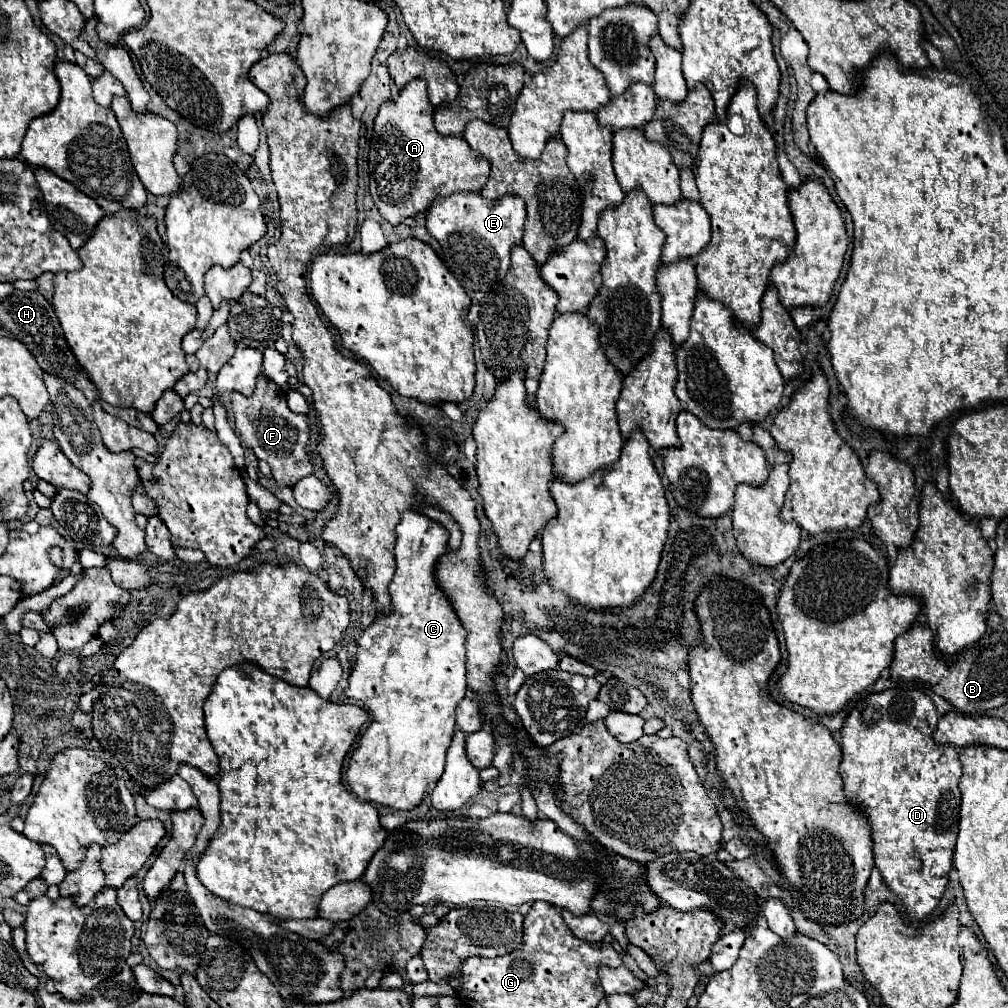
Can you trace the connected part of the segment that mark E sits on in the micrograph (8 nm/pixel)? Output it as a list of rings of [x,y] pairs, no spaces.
[[[453,193],[443,201],[433,201],[427,211],[427,231],[439,241],[443,263],[467,291],[489,291],[507,275],[509,251],[521,245],[525,217],[521,197],[487,201],[481,193]]]

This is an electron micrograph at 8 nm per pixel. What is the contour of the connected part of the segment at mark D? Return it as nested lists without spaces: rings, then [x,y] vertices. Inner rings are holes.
[[[895,687],[859,699],[841,729],[843,761],[839,773],[845,783],[847,803],[867,817],[871,825],[875,867],[885,885],[903,901],[911,921],[921,921],[937,909],[949,881],[951,857],[957,841],[961,809],[961,793],[957,785],[961,777],[961,761],[957,749],[951,745],[935,745],[933,733],[937,723],[939,715],[935,703],[925,693]]]

